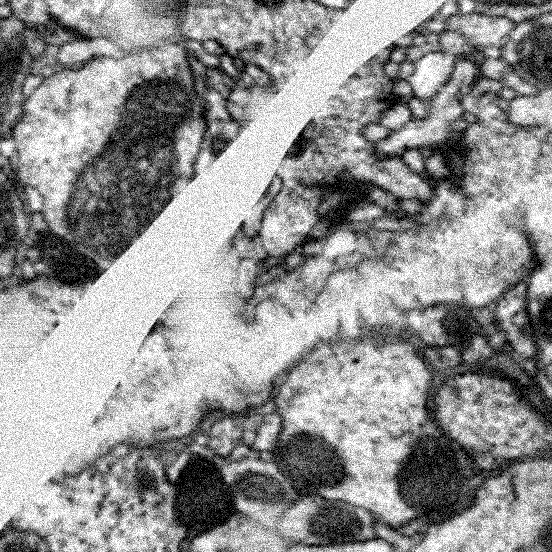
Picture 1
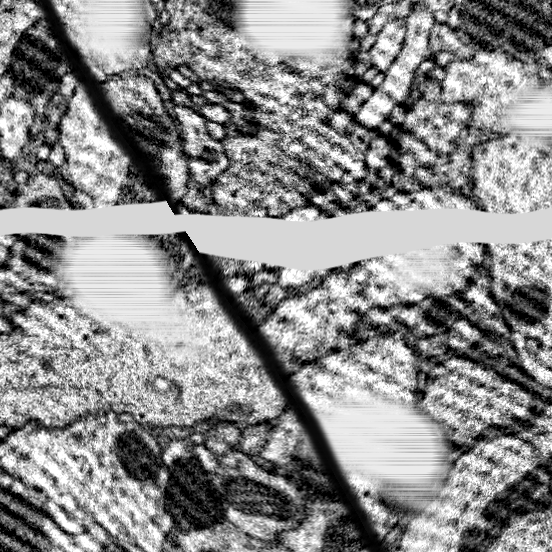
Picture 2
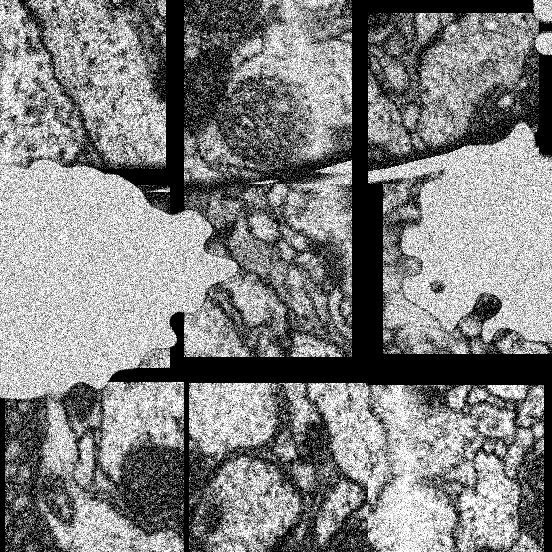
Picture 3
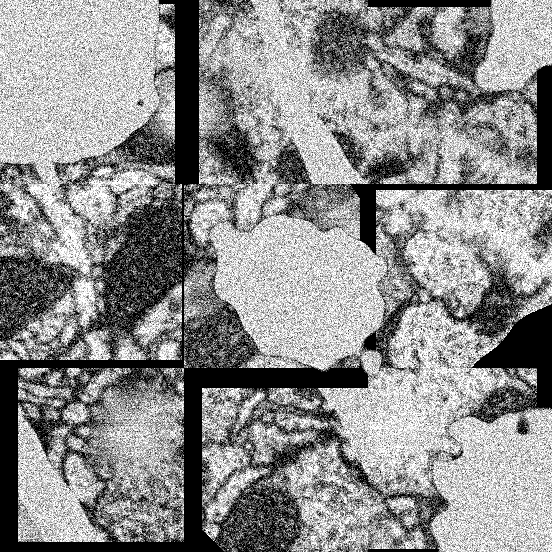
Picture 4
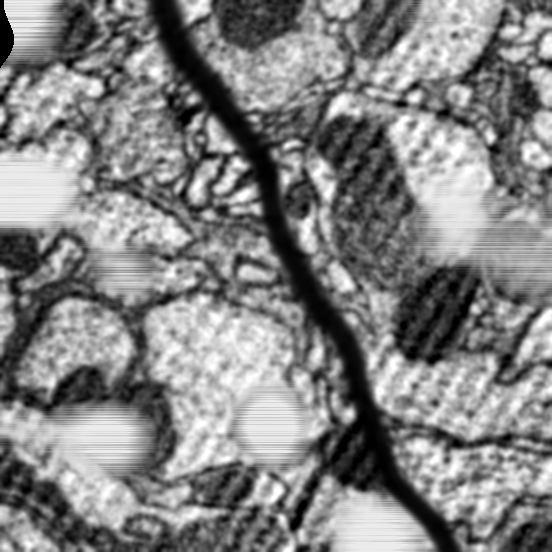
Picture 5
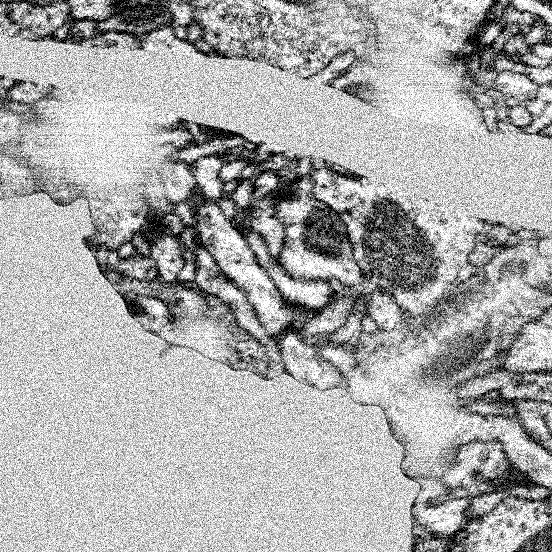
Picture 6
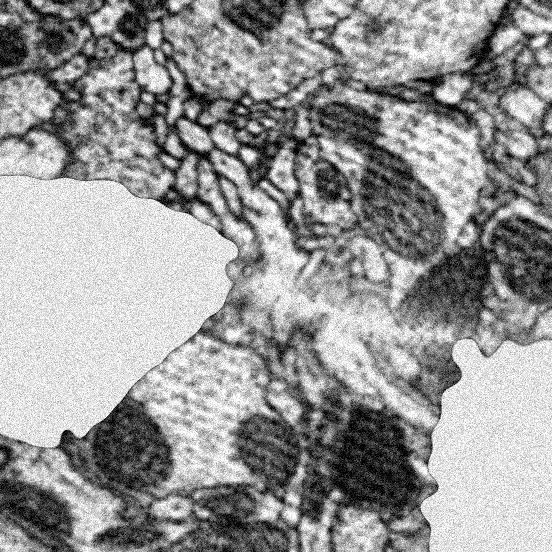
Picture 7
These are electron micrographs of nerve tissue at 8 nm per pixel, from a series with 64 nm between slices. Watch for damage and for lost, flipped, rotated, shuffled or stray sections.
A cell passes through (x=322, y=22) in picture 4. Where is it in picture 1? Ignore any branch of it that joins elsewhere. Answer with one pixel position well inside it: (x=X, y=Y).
(x=110, y=147)

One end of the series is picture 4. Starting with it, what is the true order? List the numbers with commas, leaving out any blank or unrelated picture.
4, 6, 7, 5, 3, 1, 2

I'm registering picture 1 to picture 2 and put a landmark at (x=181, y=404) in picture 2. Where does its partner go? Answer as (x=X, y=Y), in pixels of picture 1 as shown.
(x=186, y=413)

